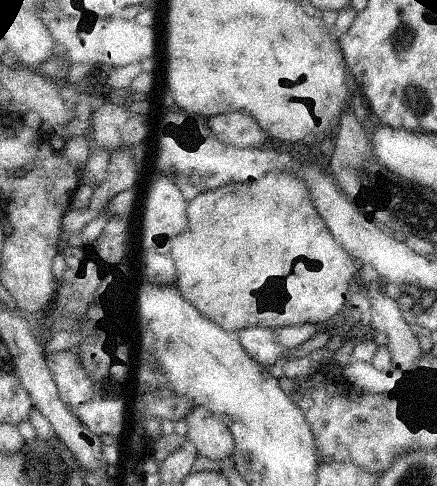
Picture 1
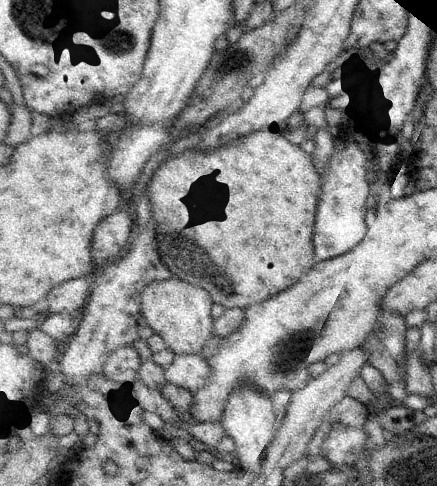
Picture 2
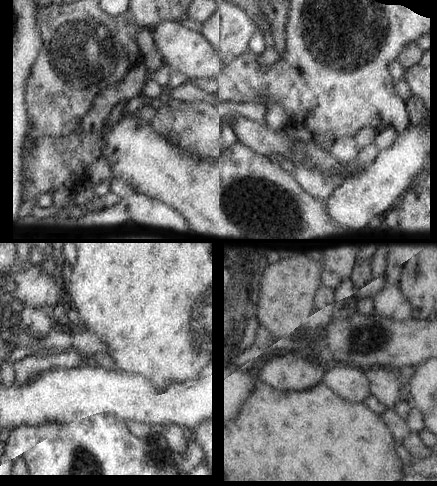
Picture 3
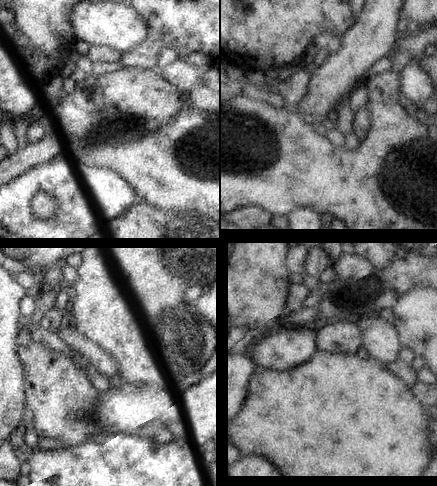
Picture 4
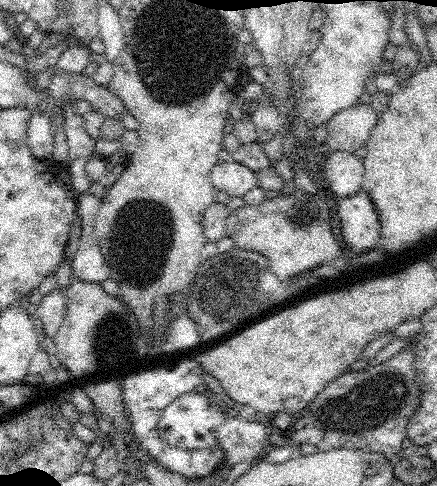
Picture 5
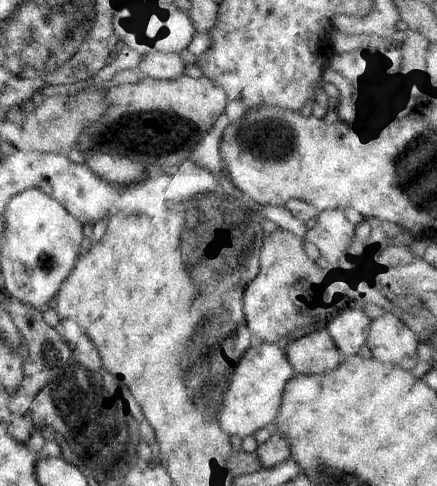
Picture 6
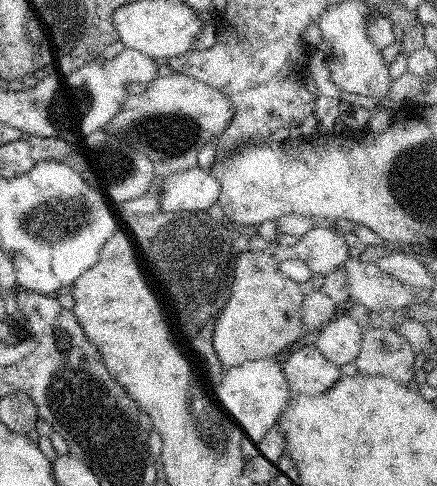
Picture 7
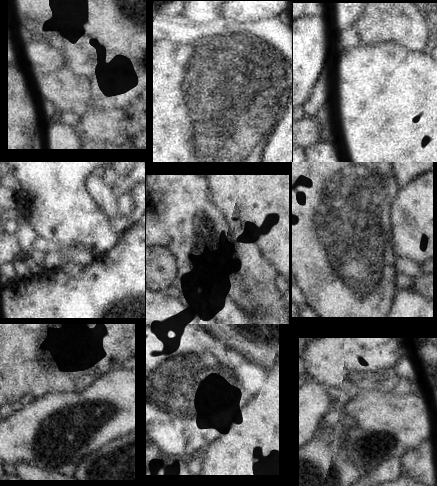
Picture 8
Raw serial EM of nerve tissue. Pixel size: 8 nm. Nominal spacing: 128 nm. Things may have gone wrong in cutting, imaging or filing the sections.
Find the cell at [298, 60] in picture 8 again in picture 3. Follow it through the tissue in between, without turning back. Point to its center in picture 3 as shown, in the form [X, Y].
[90, 396]

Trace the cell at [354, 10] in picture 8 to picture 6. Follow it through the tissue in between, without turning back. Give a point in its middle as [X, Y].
[348, 328]

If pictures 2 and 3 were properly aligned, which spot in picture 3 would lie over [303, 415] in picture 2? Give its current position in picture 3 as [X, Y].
[336, 173]

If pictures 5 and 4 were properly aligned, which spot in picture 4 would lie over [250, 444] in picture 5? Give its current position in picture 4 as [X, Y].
[36, 280]

